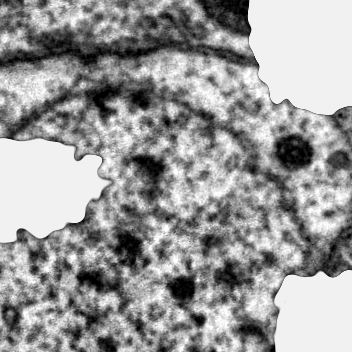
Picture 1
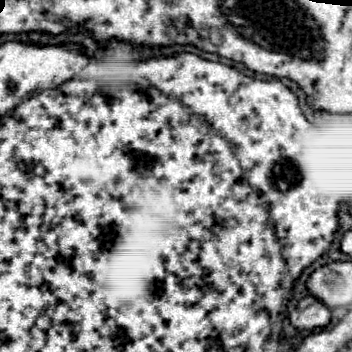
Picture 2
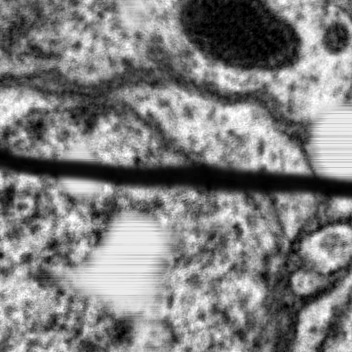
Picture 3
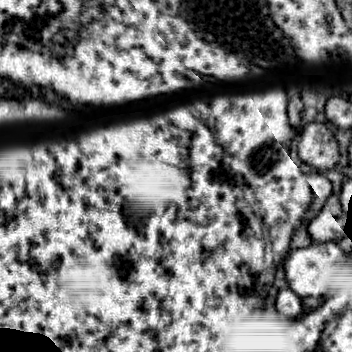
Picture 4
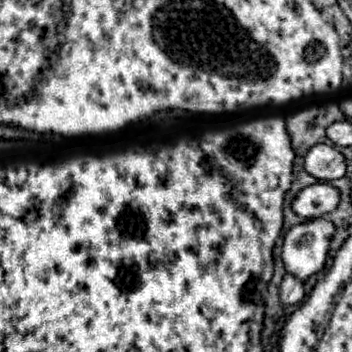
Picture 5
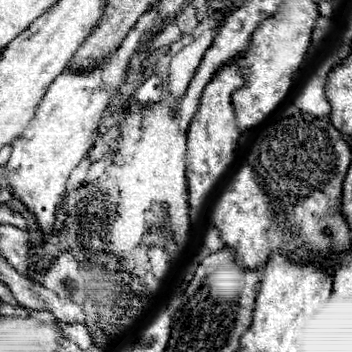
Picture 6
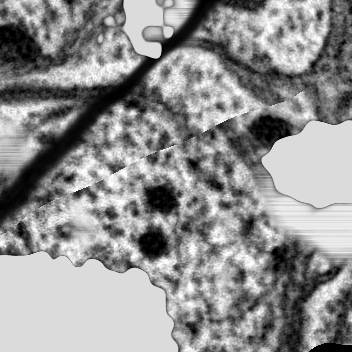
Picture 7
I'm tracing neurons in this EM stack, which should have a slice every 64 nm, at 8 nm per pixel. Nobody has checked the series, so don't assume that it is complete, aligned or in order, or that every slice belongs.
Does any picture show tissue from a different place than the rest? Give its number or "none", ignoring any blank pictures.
6

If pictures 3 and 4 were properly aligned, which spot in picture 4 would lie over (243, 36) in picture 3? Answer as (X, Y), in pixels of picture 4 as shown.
(247, 33)

